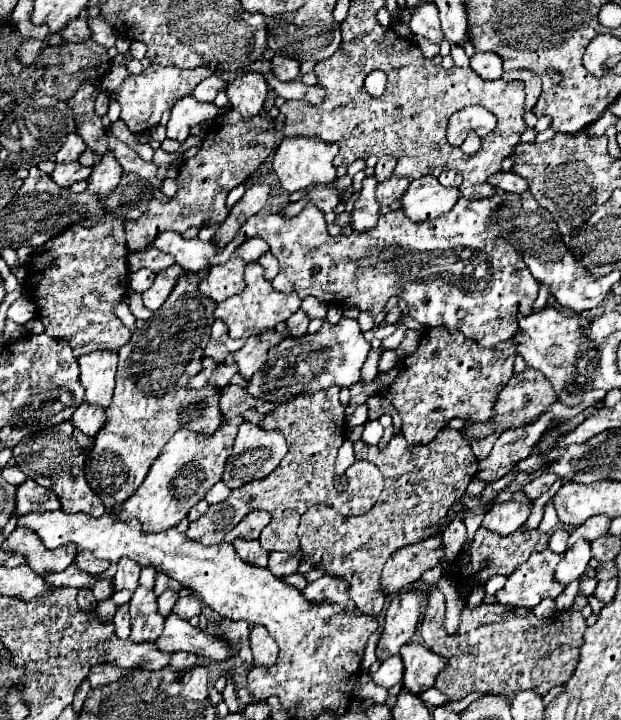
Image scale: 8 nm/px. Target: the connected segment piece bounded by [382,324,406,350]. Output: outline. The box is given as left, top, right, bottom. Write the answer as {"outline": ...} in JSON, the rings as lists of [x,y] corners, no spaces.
{"outline":[[[402,324],[392,336],[388,336],[386,340],[382,340],[382,350],[396,350],[400,346],[400,342],[404,340],[404,332],[406,332],[406,326]]]}

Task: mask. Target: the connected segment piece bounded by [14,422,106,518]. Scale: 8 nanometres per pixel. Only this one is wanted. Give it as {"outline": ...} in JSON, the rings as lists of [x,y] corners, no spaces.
{"outline":[[[62,422],[58,426],[38,432],[26,442],[20,442],[14,448],[14,460],[26,476],[32,476],[38,484],[52,490],[60,498],[64,512],[84,512],[88,516],[98,518],[106,512],[106,508],[100,498],[96,498],[96,494],[90,490],[84,478],[84,460],[92,450],[92,442],[94,438],[84,436],[70,422]]]}

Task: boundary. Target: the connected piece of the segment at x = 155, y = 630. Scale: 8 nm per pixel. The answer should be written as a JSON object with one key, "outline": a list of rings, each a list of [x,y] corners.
{"outline":[[[144,566],[140,574],[140,584],[130,600],[130,616],[132,616],[132,642],[154,642],[162,634],[164,618],[158,614],[156,596],[154,596],[154,578],[156,570],[152,566]]]}

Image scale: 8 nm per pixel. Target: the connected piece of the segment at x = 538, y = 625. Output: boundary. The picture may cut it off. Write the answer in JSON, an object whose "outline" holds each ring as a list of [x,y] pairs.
{"outline":[[[432,590],[420,622],[420,634],[434,654],[448,660],[448,666],[436,676],[434,688],[448,694],[450,700],[460,700],[462,688],[506,696],[516,696],[522,690],[546,694],[550,688],[564,684],[572,676],[578,646],[586,632],[586,620],[578,610],[562,610],[550,618],[536,618],[534,612],[518,616],[502,604],[480,604],[472,610],[464,606],[456,634],[446,632],[444,618],[444,596],[438,590]]]}

